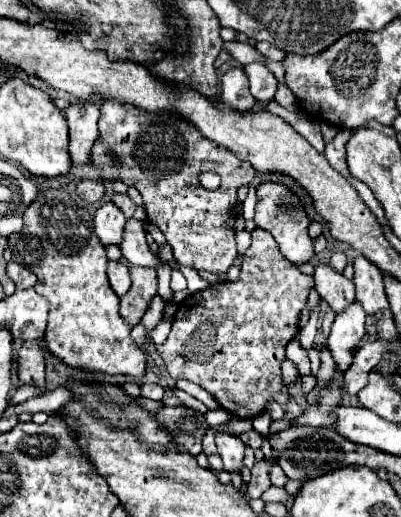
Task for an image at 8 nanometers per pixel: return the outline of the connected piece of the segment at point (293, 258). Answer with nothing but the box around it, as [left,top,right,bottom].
[254,182,314,266]

